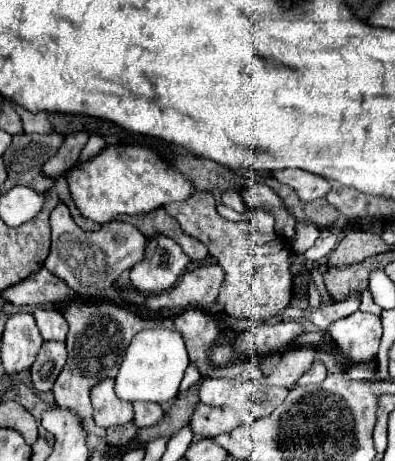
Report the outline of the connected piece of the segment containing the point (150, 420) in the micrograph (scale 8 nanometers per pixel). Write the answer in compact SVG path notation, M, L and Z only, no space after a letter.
M133 403L135 405L135 417L133 417L133 423L137 427L149 427L149 425L155 425L161 417L163 417L163 409L161 405L153 405L153 403Z

